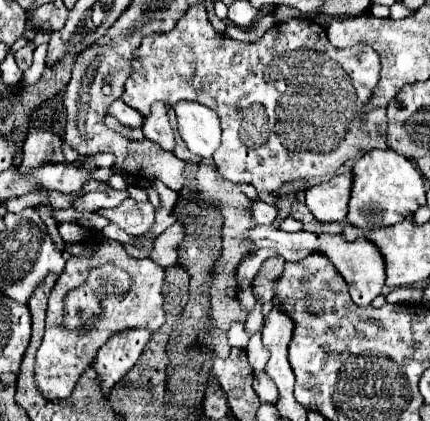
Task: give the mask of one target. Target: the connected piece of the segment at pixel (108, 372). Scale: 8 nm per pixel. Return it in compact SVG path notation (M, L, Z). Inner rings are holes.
M130 328L112 334L94 358L94 368L100 374L100 388L108 394L114 384L132 370L138 362L152 332L148 328Z

